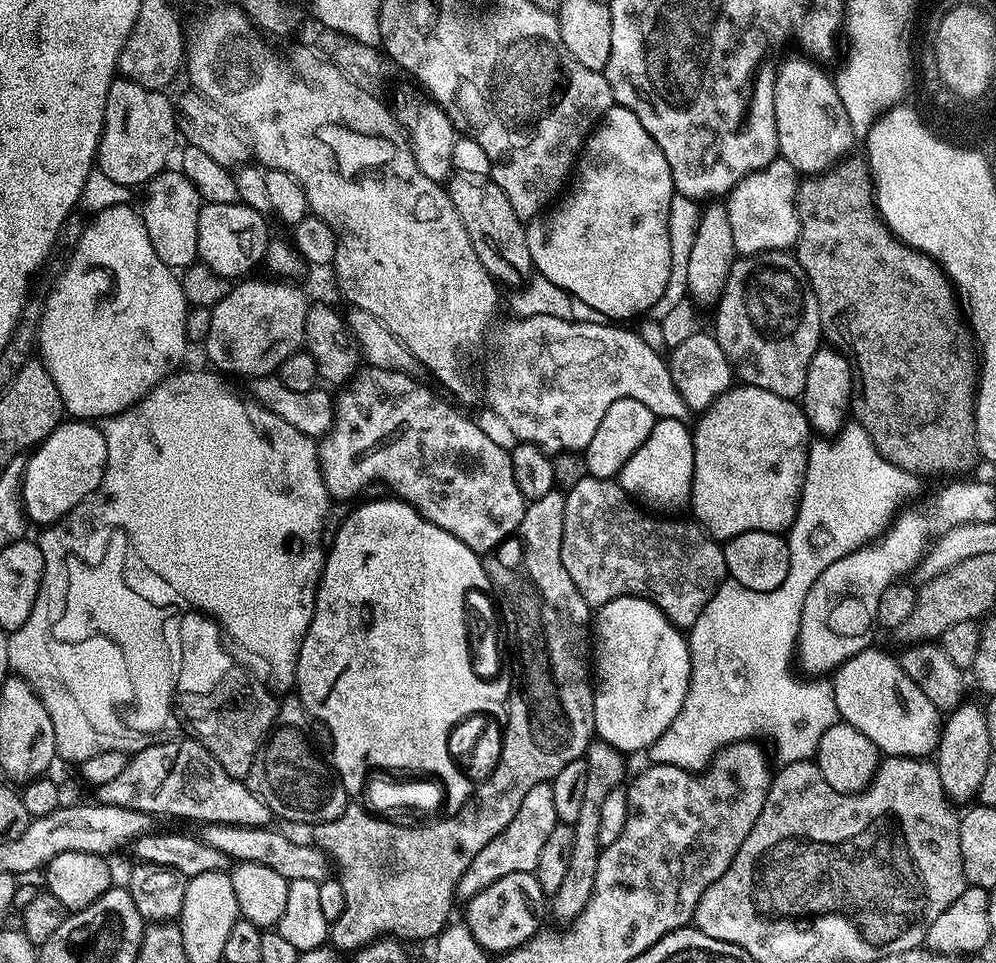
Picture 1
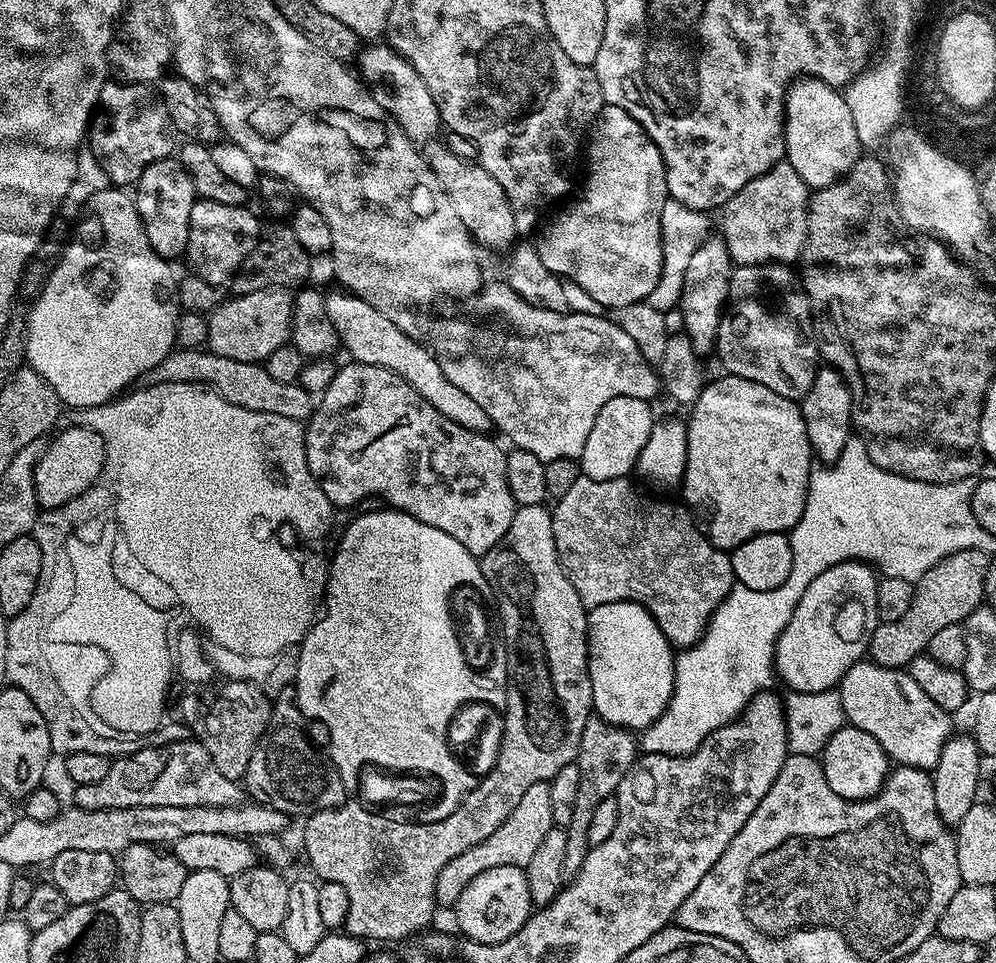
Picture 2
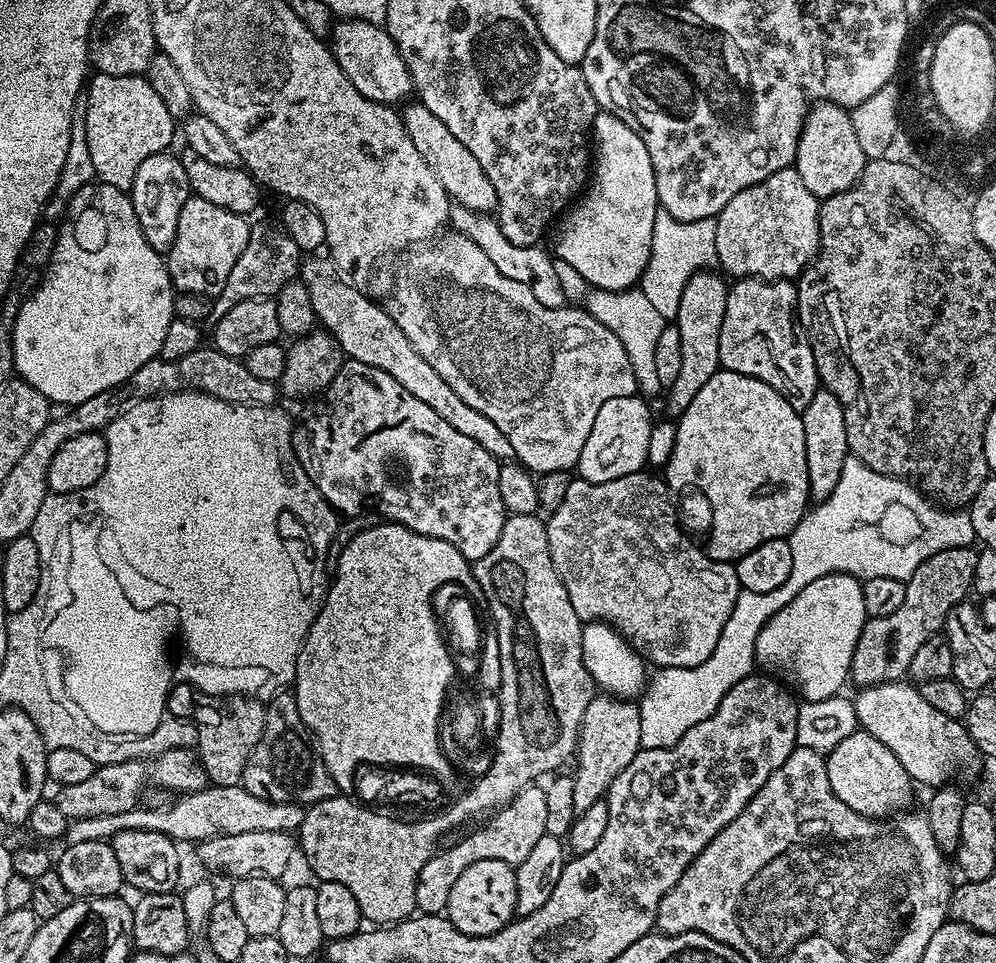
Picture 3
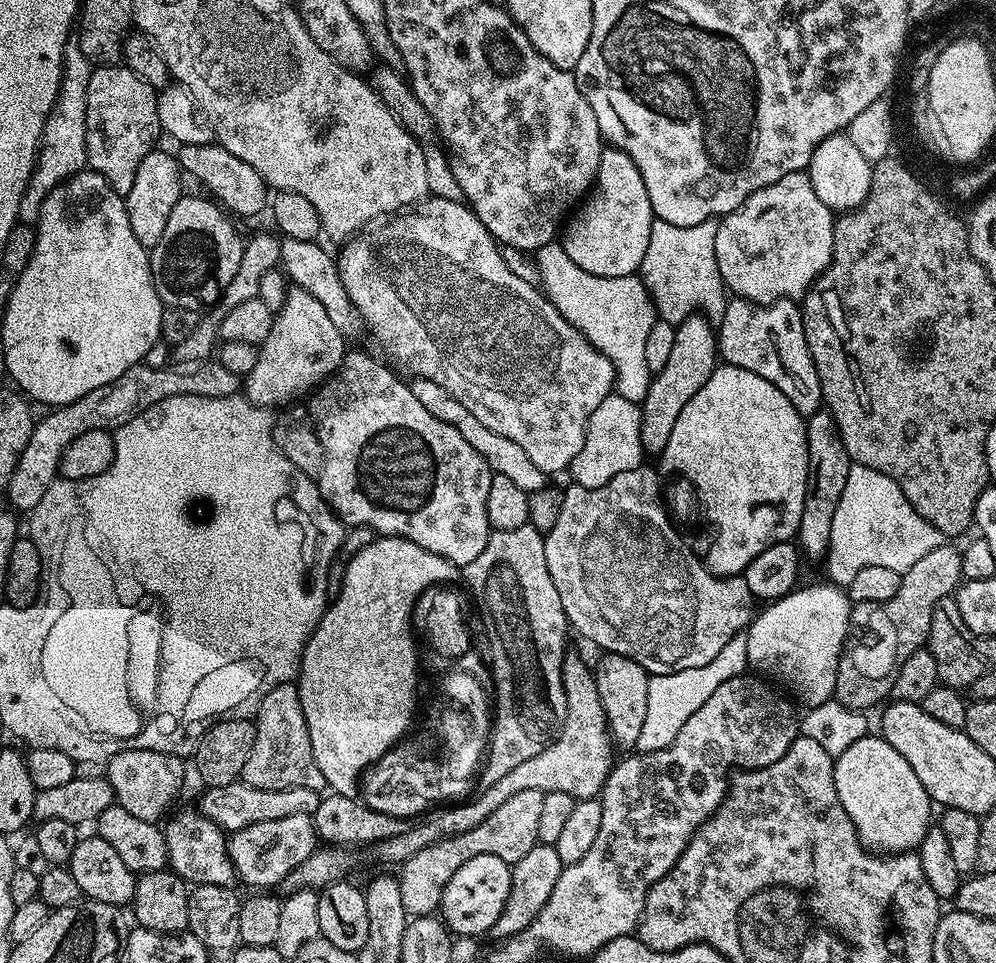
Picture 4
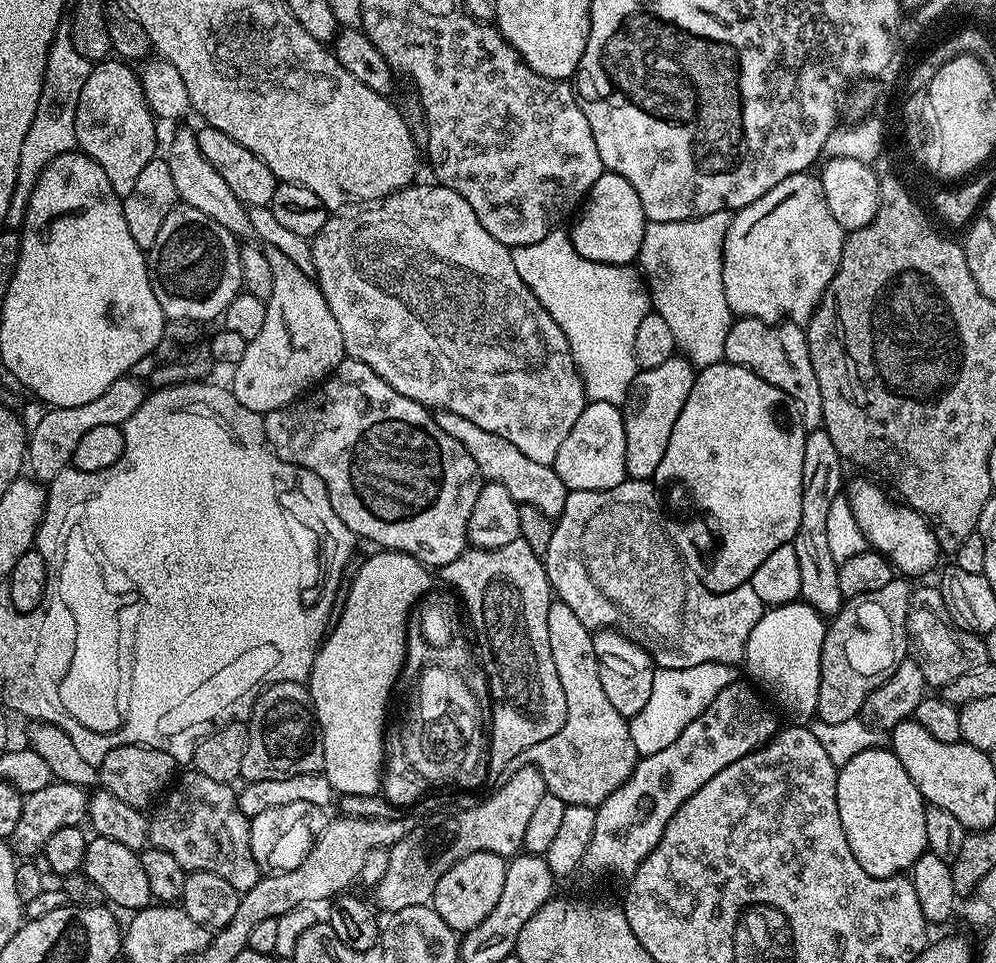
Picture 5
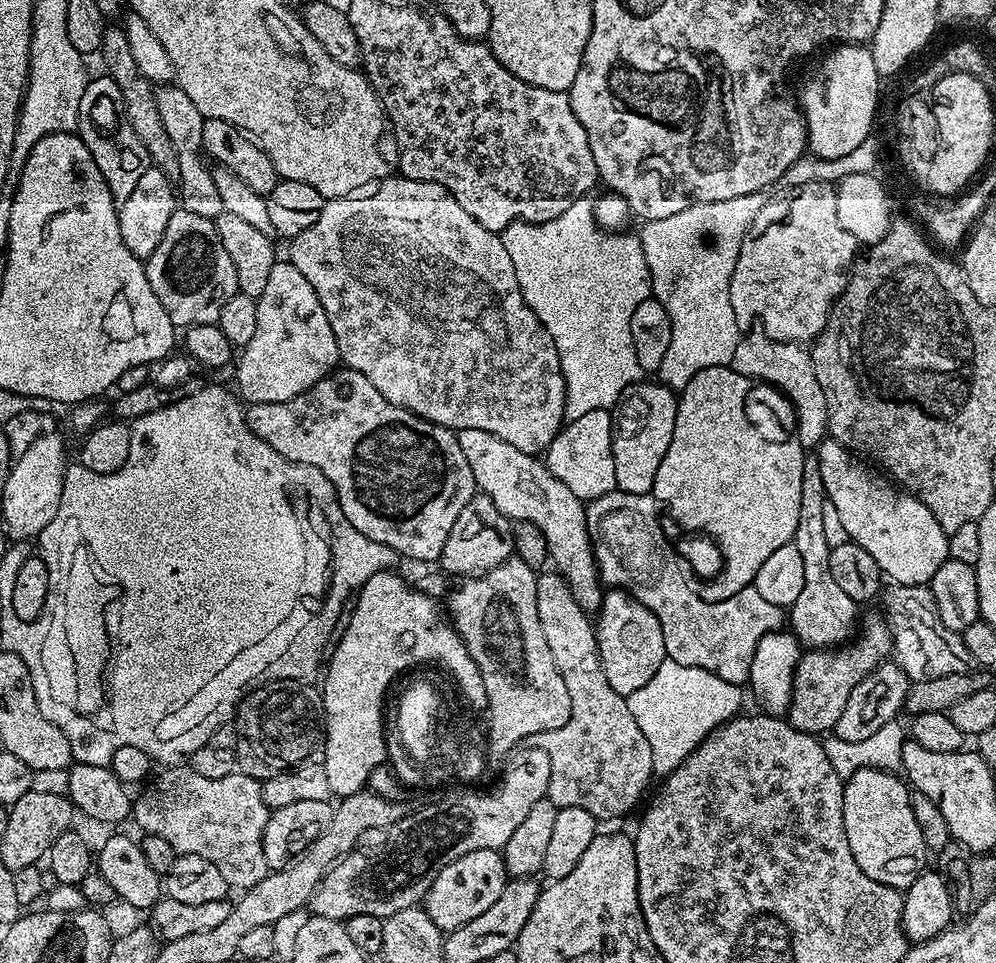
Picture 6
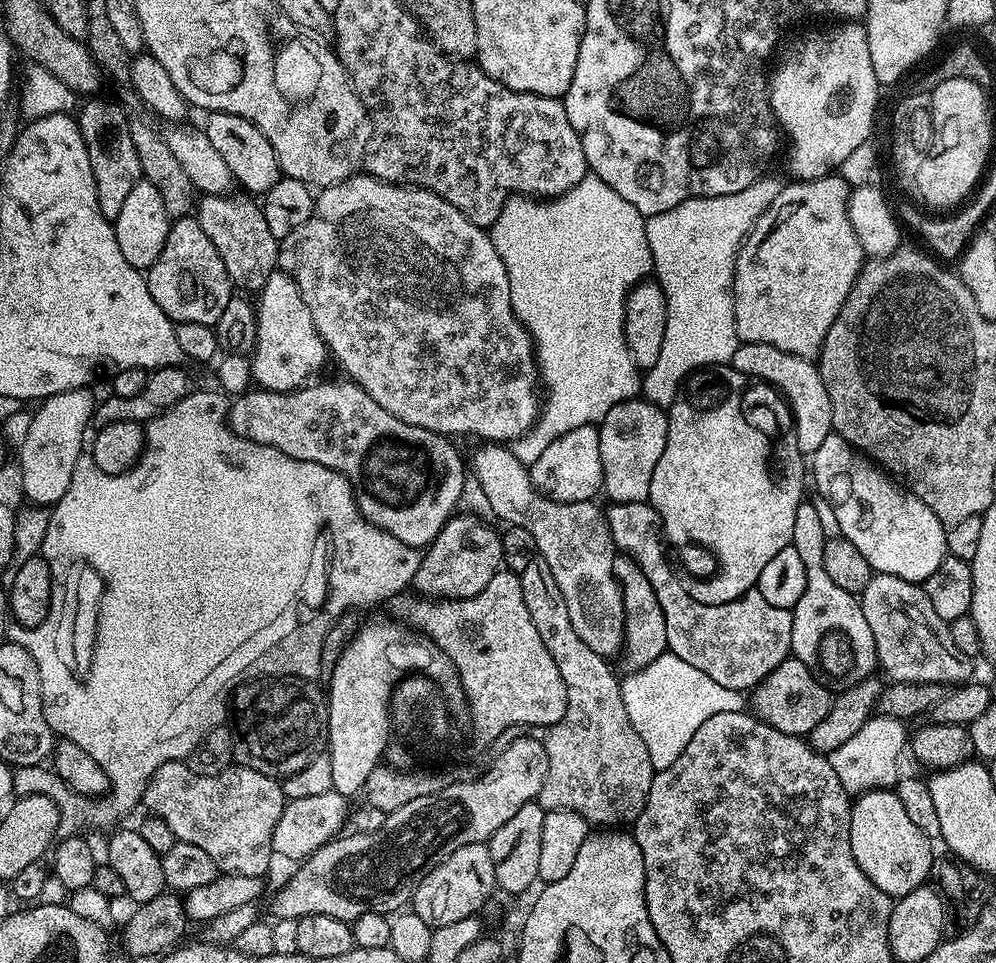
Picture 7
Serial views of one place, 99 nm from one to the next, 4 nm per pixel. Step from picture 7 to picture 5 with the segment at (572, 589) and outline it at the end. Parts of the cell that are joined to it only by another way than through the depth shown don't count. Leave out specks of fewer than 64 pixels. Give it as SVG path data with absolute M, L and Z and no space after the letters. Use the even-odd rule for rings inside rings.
M443 410L437 411L435 417L438 426L442 426L446 434L466 446L466 454L474 458L485 481L506 486L510 498L514 498L519 505L538 506L538 510L553 518L562 514L570 489L562 482L562 478L558 478L551 464L533 462L531 458L526 458L526 454L522 454L522 450L518 450L518 446L506 442L506 438L498 438L498 434L490 434L490 430L482 430L482 426L474 426L470 418L462 418L459 414Z

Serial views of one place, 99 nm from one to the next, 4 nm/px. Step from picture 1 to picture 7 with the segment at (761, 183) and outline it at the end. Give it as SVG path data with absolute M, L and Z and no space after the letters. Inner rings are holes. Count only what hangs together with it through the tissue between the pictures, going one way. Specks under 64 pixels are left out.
M829 174L818 178L817 180L802 180L799 182L785 183L782 194L774 198L772 205L757 218L752 231L744 240L744 245L740 247L740 253L736 259L736 269L734 270L734 282L732 283L732 297L734 298L734 322L738 330L738 338L745 344L750 342L762 342L766 346L778 346L778 350L786 350L790 354L798 354L802 358L812 360L819 357L820 347L830 330L834 326L834 318L842 310L854 282L858 278L860 269L866 263L866 257L858 238L854 234L854 226L850 226L848 217L848 197L850 195L850 186L838 174Z

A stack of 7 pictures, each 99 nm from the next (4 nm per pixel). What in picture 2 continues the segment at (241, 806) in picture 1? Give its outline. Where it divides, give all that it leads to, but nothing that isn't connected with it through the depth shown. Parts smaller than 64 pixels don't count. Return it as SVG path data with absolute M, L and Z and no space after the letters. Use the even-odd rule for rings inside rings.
M195 738L173 739L173 744L157 748L145 746L111 761L108 772L98 782L75 785L75 807L82 810L114 810L134 806L214 806L239 804L242 788L237 781L218 774L210 754Z

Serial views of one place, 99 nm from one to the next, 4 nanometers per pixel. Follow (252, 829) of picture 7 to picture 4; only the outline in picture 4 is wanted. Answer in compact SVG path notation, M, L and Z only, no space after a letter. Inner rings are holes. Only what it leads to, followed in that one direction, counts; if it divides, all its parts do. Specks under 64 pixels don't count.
M184 810L180 814L176 815L170 822L170 824L165 825L164 837L166 838L167 844L167 854L168 854L168 866L169 869L173 872L177 872L179 876L187 881L191 885L198 885L198 884L206 884L206 885L226 885L230 886L235 883L236 875L235 875L235 868L233 866L232 860L229 858L229 850L228 850L228 838L225 834L223 829L220 829L219 826L214 823L211 819L203 814L195 814L194 816L192 813Z

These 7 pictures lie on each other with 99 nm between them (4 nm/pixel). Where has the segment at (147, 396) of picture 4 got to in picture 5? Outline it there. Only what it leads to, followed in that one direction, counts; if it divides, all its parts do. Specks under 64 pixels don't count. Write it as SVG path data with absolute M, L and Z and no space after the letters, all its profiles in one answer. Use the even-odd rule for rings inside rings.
M129 374L118 378L114 382L110 382L110 386L106 386L106 390L102 390L102 394L98 394L98 398L93 398L90 402L85 402L83 406L66 406L65 408L49 407L44 417L40 418L37 426L30 431L28 437L28 451L26 453L26 464L30 469L31 475L41 482L50 482L66 467L72 463L72 455L78 446L78 442L89 430L94 430L97 426L114 426L115 424L123 425L127 422L132 414L142 404L146 397L145 385L137 380L135 376Z

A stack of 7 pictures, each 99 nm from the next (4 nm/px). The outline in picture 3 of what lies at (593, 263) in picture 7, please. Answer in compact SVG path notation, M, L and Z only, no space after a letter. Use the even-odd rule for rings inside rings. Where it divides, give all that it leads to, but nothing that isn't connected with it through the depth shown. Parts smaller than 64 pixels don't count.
M636 286L628 288L625 292L592 288L589 293L586 311L598 322L602 322L602 326L606 326L606 330L610 330L610 334L614 334L618 342L622 342L626 358L630 358L630 366L634 366L637 389L648 398L653 398L652 396L658 395L659 392L661 395L662 386L658 382L654 350L658 347L658 337L666 326L662 314L654 310L654 305L647 300L646 294L642 294Z

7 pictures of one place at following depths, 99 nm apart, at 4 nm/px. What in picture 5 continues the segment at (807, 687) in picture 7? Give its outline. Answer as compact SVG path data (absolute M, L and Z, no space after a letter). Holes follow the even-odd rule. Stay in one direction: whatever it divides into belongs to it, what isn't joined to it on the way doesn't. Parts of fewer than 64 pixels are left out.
M894 578L873 593L850 597L827 625L820 659L820 685L816 716L822 722L846 722L860 716L866 698L882 682L892 677L901 659L900 636L888 612L907 613L913 585L904 578Z

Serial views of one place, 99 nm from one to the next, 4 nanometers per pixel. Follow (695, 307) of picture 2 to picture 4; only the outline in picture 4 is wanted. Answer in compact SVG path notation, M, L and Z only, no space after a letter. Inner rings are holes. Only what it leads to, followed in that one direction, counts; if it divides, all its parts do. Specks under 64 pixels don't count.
M703 314L687 316L676 325L674 347L670 359L660 372L653 375L650 390L640 404L642 414L642 446L649 457L659 457L666 450L666 442L678 422L678 414L686 407L686 402L706 386L706 378L718 367L718 332L713 321Z

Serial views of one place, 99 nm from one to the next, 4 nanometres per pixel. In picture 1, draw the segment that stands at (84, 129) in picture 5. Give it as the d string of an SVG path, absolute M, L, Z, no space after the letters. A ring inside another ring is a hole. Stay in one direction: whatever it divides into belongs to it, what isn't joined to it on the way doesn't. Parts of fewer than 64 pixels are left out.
M117 78L112 81L106 100L104 133L96 164L106 178L129 186L147 185L169 167L168 155L178 144L178 112L163 91L138 86L138 82Z

